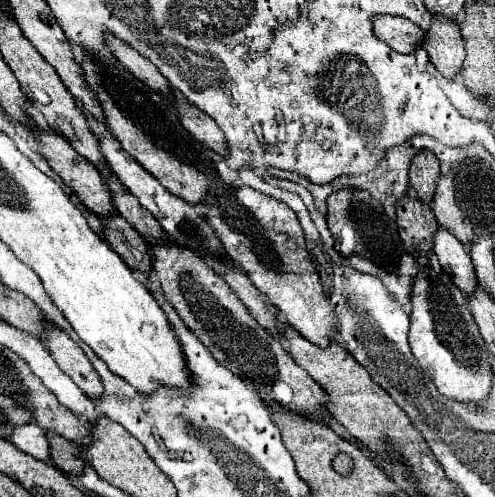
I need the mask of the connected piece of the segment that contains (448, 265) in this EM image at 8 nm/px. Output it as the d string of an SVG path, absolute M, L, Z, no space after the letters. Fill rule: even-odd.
M443 227L435 231L433 253L437 255L443 271L451 275L451 279L463 293L471 293L475 289L477 277L475 277L469 251L459 239L455 239L455 235L451 235L451 231Z

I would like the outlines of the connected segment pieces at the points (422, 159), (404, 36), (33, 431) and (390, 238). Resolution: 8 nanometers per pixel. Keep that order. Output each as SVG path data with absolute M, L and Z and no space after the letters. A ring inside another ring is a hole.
M425 149L419 151L413 157L411 169L409 169L411 187L415 189L415 193L419 195L419 199L423 199L427 203L431 201L437 177L439 177L439 161L435 159L435 153L425 151Z
M375 15L373 33L375 33L375 37L385 41L391 49L395 49L399 53L411 53L425 35L423 29L419 29L409 19L393 17L393 15Z
M33 421L25 423L25 425L15 425L9 441L17 449L33 455L35 459L45 459L49 455L49 445L47 445L47 439L45 439L45 431L39 425L35 425Z
M341 187L339 191L331 193L327 199L327 223L331 227L331 233L335 241L341 239L341 225L351 225L357 233L357 247L355 253L371 259L373 263L385 267L385 269L395 269L401 255L405 253L403 243L397 233L397 223L383 211L383 205L373 199L373 195L365 189L355 189L355 187Z

